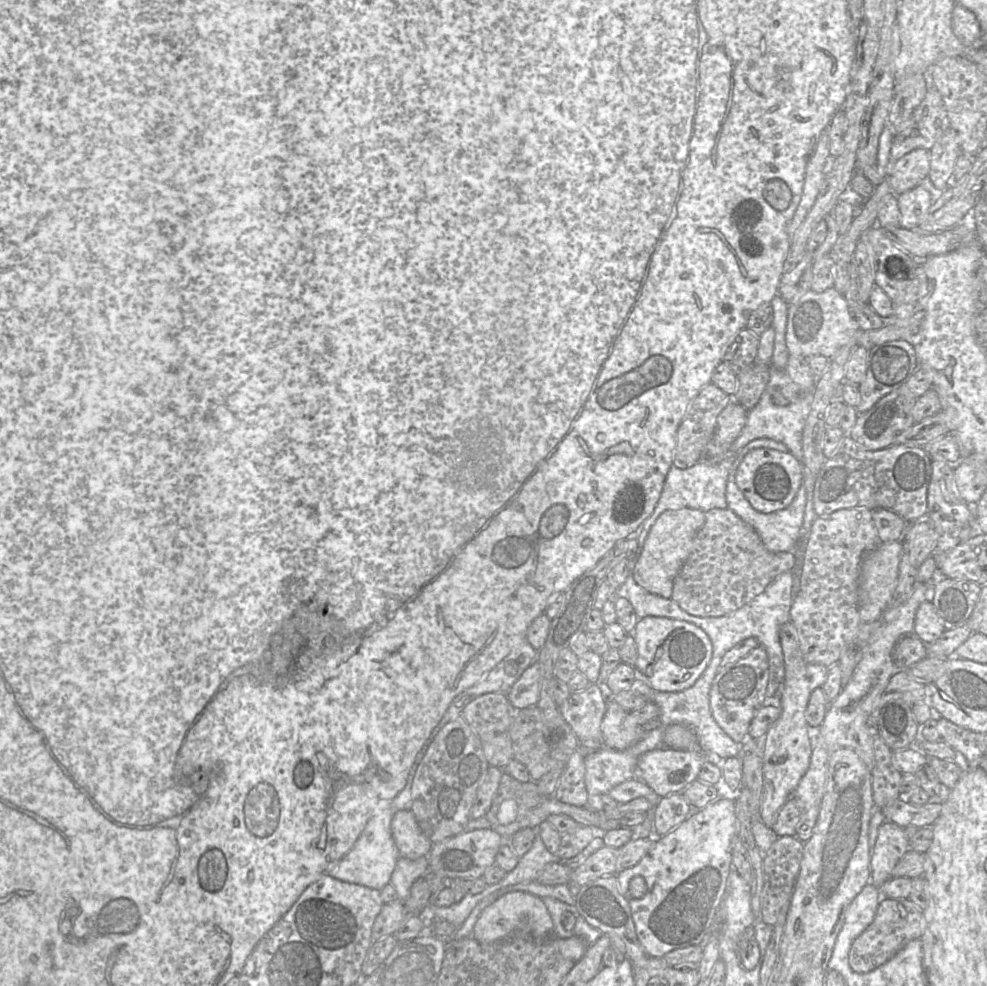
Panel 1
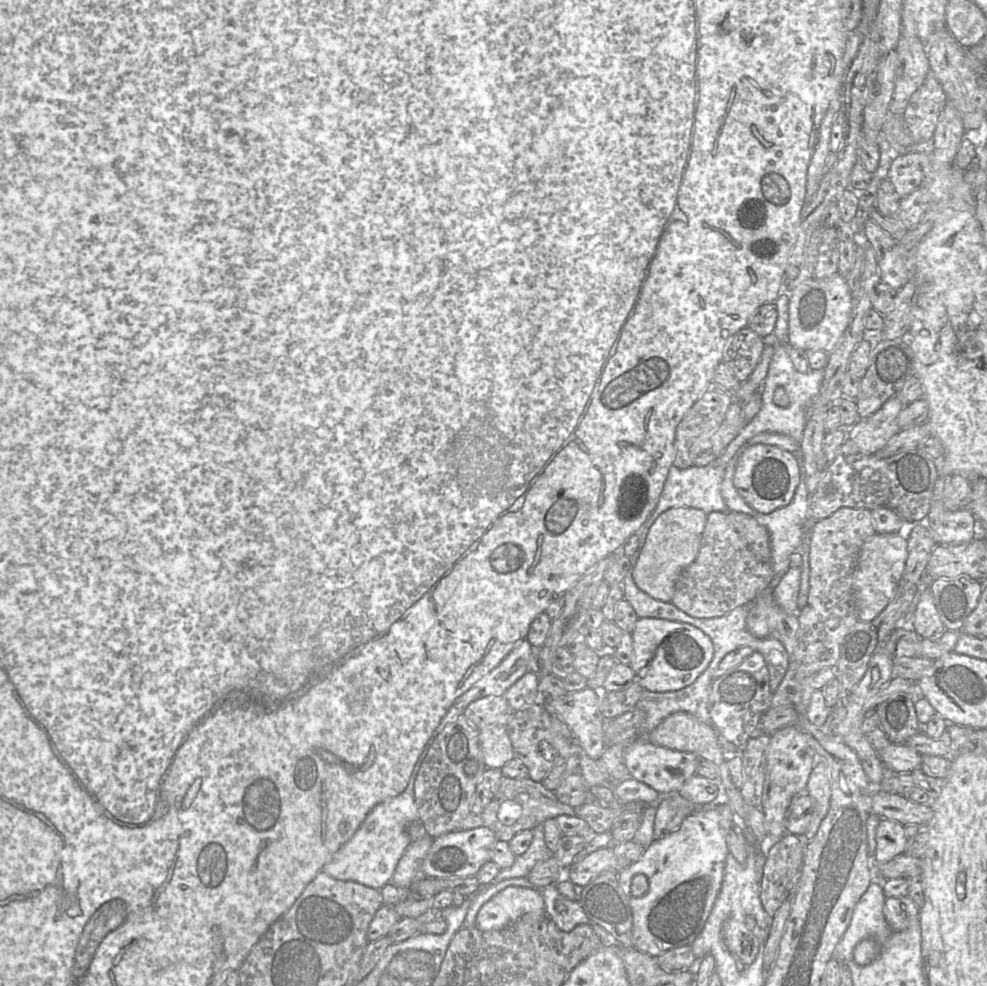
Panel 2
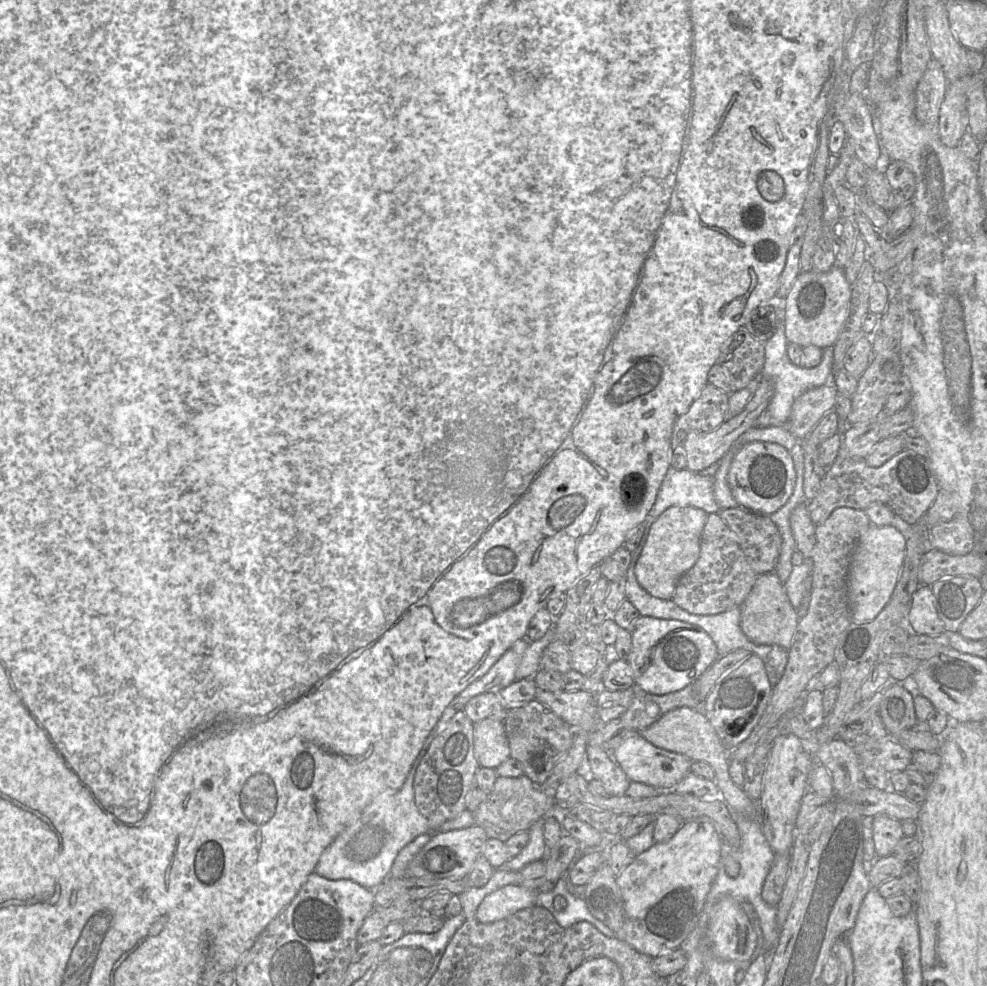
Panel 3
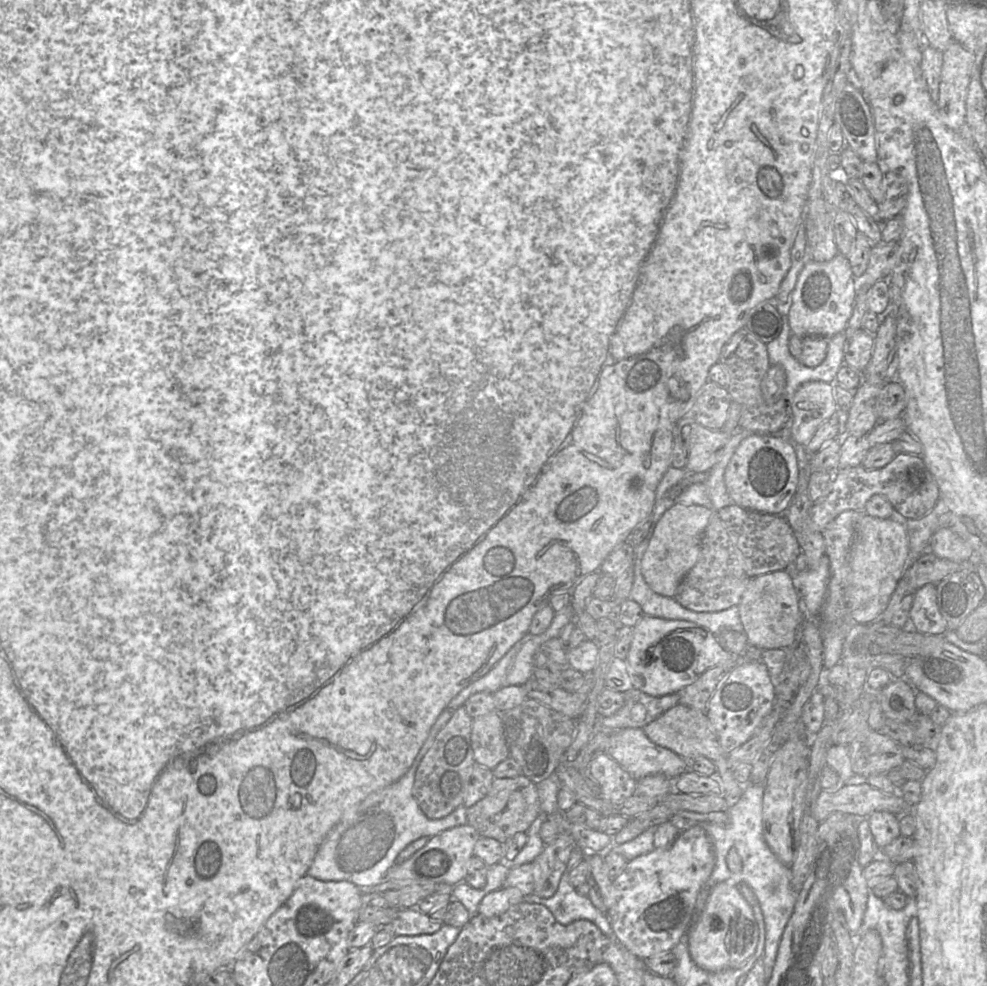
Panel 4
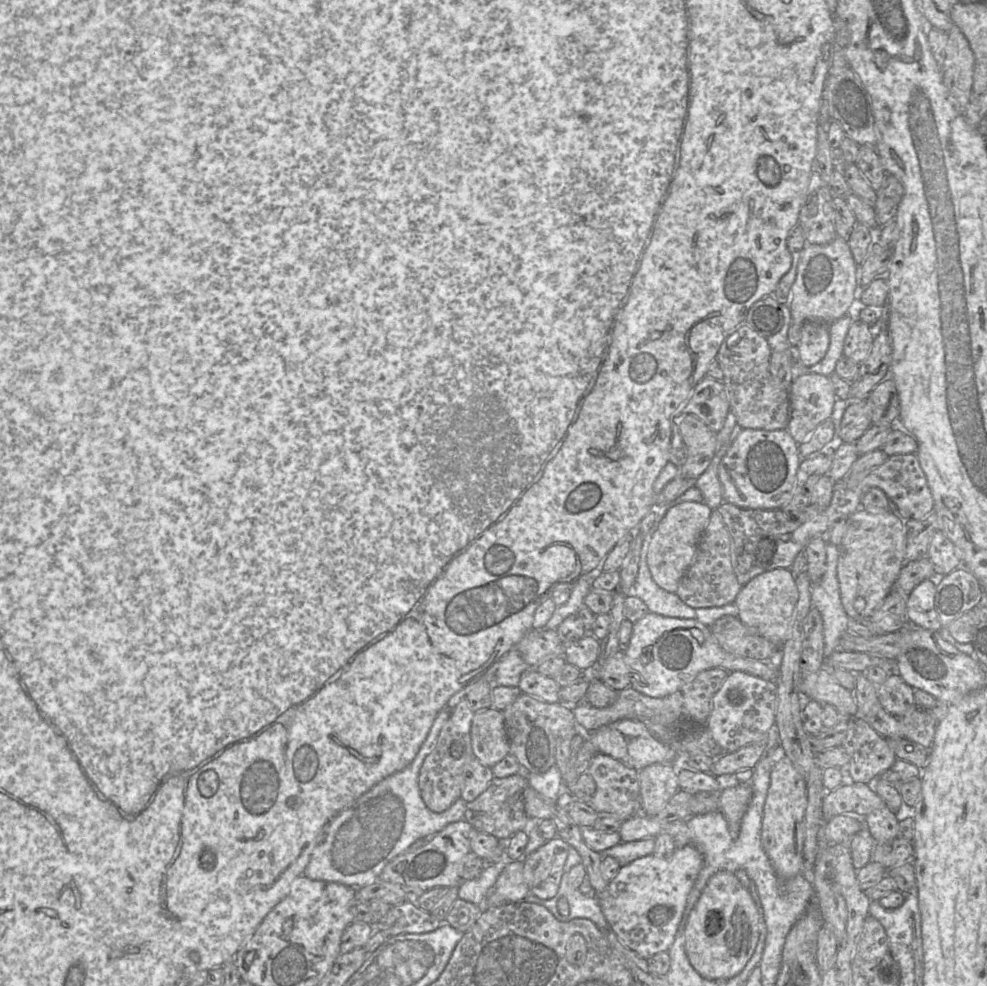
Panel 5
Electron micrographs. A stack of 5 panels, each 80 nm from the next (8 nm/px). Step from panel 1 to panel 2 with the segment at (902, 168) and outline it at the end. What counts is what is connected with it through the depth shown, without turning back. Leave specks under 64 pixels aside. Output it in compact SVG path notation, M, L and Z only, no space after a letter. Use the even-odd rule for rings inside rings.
M908 152L897 155L891 163L887 179L900 198L918 189L923 180L920 154Z

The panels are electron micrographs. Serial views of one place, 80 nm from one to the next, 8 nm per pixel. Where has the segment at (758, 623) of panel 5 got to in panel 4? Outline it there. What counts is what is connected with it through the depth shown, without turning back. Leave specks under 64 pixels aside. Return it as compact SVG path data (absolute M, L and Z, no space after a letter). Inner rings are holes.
M779 570L751 578L737 606L743 632L752 646L787 650L794 647L803 616L799 609L799 594L788 571Z

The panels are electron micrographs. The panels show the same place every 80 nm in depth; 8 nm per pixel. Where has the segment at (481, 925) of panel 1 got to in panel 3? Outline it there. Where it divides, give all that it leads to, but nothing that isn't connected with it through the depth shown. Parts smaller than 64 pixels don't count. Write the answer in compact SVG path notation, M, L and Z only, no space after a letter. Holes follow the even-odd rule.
M506 885L484 897L475 917L481 923L492 923L515 912L536 905L538 891L522 885Z

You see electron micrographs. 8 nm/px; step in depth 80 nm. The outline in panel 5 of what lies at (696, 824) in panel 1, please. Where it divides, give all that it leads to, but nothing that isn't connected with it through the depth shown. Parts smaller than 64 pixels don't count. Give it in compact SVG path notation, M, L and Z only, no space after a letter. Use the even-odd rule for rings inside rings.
M685 845L676 848L670 858L651 854L621 866L606 889L595 895L608 928L624 946L643 959L659 952L668 952L682 920L688 895L703 863L700 851L693 845Z

